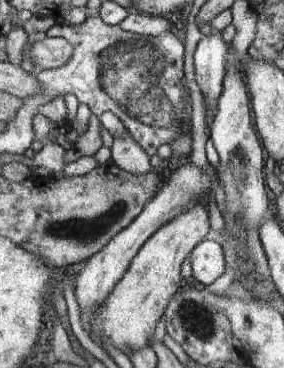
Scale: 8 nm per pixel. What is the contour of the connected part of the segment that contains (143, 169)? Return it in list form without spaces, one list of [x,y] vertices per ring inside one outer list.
[[[130,133],[113,138],[111,148],[111,160],[118,168],[138,176],[144,176],[152,170],[151,156],[133,136],[130,136]]]

